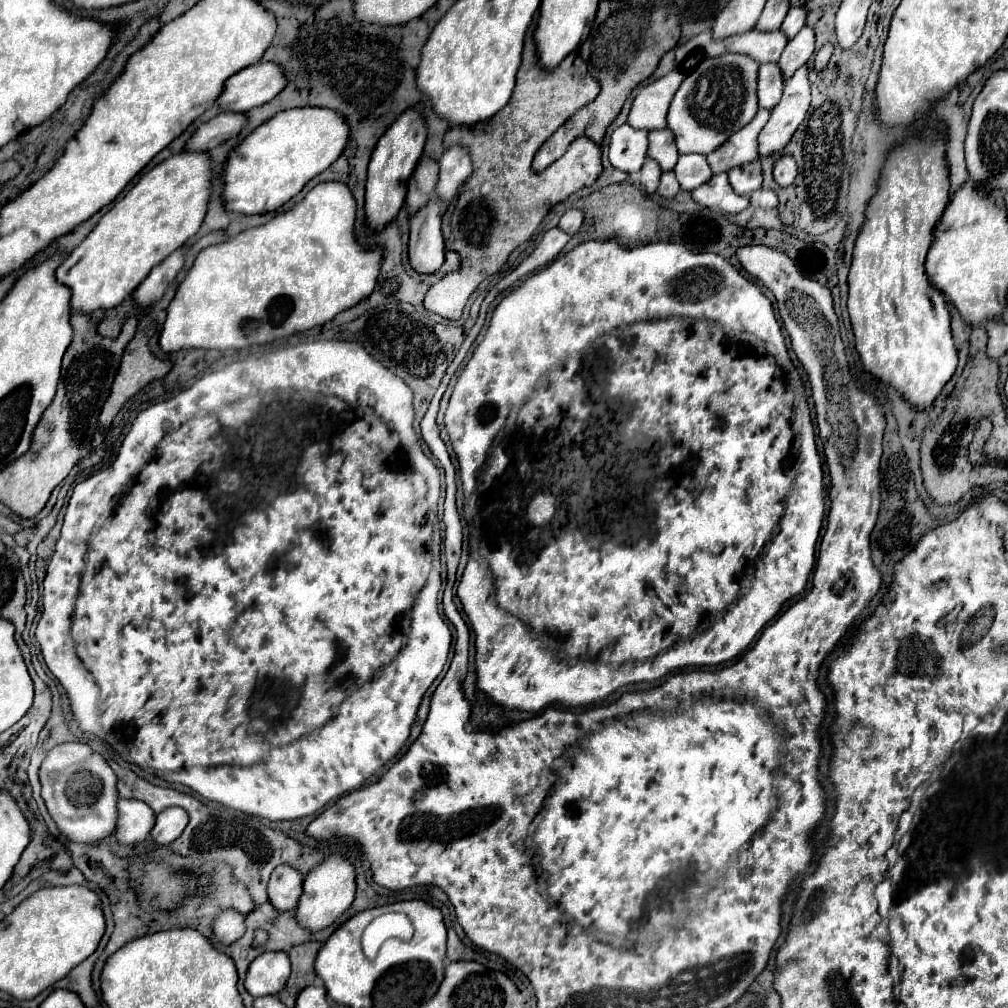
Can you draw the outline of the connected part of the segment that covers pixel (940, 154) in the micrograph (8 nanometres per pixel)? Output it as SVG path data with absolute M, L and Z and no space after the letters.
M925 134L893 148L883 166L879 188L867 206L867 218L859 232L861 236L855 242L853 264L849 270L847 310L863 368L881 382L893 386L917 412L933 408L937 396L957 368L957 350L949 330L945 296L929 284L925 274L925 256L933 244L933 230L947 208L947 190L949 174L945 164L943 134Z

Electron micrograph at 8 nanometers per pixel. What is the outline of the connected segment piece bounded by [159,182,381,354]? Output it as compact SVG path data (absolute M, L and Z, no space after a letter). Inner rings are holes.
M341 182L317 184L291 210L277 214L263 226L249 228L227 242L201 250L179 284L175 298L167 308L167 320L159 336L163 352L177 350L239 350L251 344L267 344L295 332L329 322L335 314L355 306L371 294L379 276L381 252L359 250L353 238L355 200L349 188Z

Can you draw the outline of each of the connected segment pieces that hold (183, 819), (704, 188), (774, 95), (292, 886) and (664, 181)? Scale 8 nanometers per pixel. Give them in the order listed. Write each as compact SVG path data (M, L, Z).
M167 808L161 814L157 814L155 826L151 830L151 838L155 844L171 844L187 826L189 818L183 808Z
M725 172L715 174L709 182L701 184L691 194L697 204L707 206L707 208L715 208L715 210L723 210L727 214L739 214L741 210L745 210L749 206L747 196L739 196L733 192Z
M763 64L759 68L759 106L771 110L783 94L783 74L779 64Z
M279 866L269 880L269 902L273 904L273 908L277 908L277 912L295 910L301 896L301 884L303 876L297 870Z
M663 172L661 174L661 184L659 184L659 190L657 190L661 196L665 198L673 198L677 192L679 192L679 184L677 184L677 178L675 178L675 172Z

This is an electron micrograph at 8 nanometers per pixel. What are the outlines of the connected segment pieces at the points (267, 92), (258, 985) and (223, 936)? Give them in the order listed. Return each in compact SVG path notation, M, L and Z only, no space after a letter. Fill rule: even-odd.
M257 62L225 80L217 106L227 112L247 112L277 96L285 88L285 76L273 62Z
M263 952L247 970L245 988L253 998L279 994L291 974L289 956L285 952Z
M229 908L227 912L219 912L211 924L215 940L223 942L223 944L233 944L245 932L243 920L245 920L245 916L233 908Z

